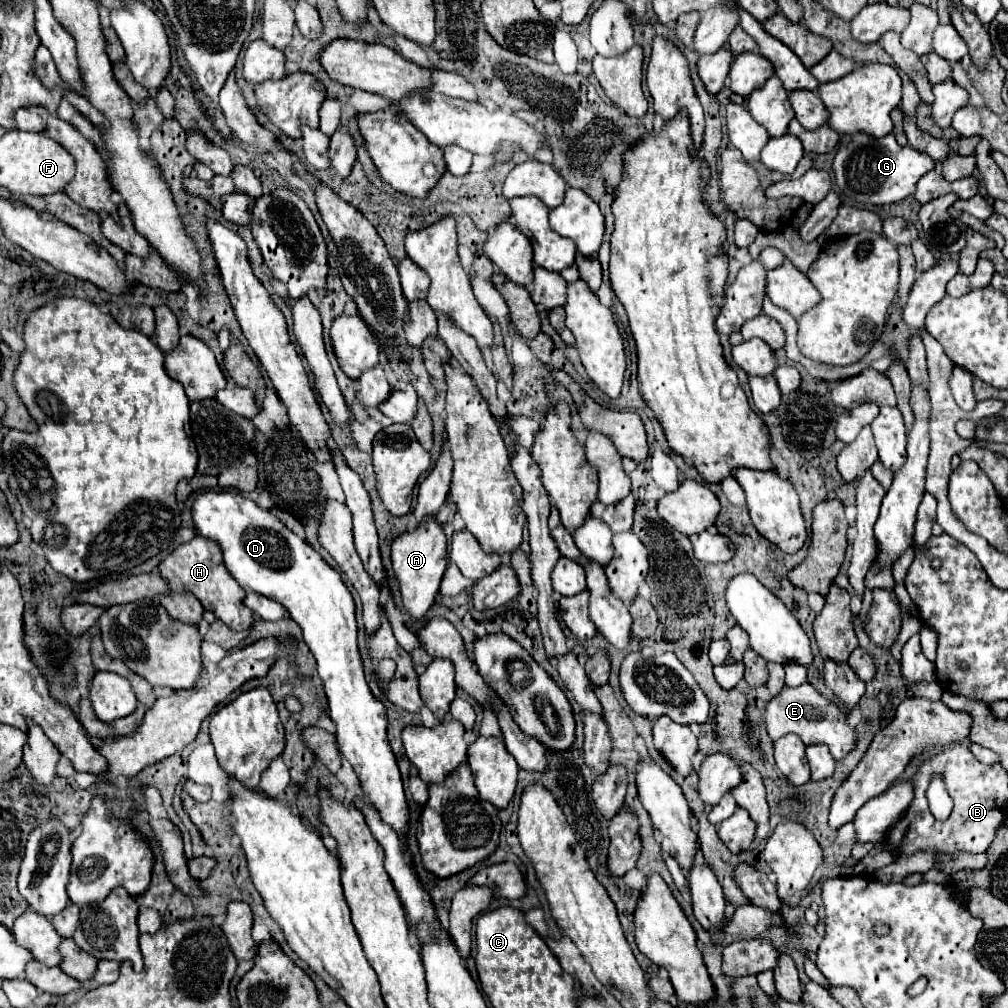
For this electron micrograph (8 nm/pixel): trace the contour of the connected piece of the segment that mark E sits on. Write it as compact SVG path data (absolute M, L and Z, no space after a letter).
M803 683L801 687L791 689L785 687L783 693L767 703L763 717L767 723L767 733L773 741L781 739L787 733L795 733L803 739L805 745L825 743L837 761L849 755L857 743L857 731L847 725L847 711L837 707L833 701L827 701L811 683Z

